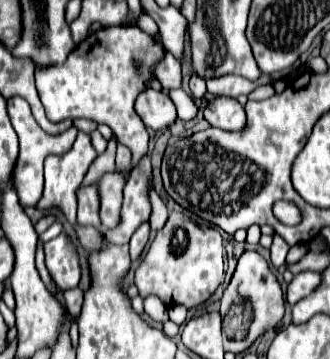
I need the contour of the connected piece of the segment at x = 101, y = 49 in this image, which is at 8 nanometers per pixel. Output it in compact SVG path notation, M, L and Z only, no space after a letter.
M119 25L119 27L103 27L95 33L91 33L83 43L79 43L61 65L47 65L35 69L35 81L37 91L41 97L41 103L45 107L45 113L51 121L63 121L63 119L89 119L95 123L105 123L111 127L119 143L127 145L133 153L133 165L147 153L147 129L141 121L141 117L135 111L135 99L139 93L149 89L149 81L155 79L155 63L163 59L165 49L161 43L157 43L151 35L141 31L137 25Z

